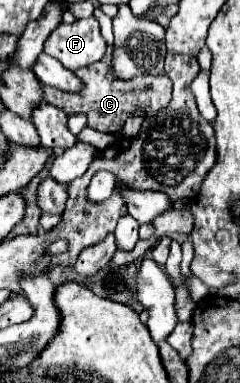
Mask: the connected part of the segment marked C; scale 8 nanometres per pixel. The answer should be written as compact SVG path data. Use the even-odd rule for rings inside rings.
M95 62L91 66L79 68L75 72L83 82L85 88L79 94L67 94L63 90L43 86L43 100L61 108L67 116L73 114L85 114L89 118L89 128L99 130L99 132L121 132L125 120L133 116L137 110L145 112L145 118L151 118L151 114L157 114L171 102L171 80L161 74L161 76L137 76L133 80L119 80L107 72L105 62Z

